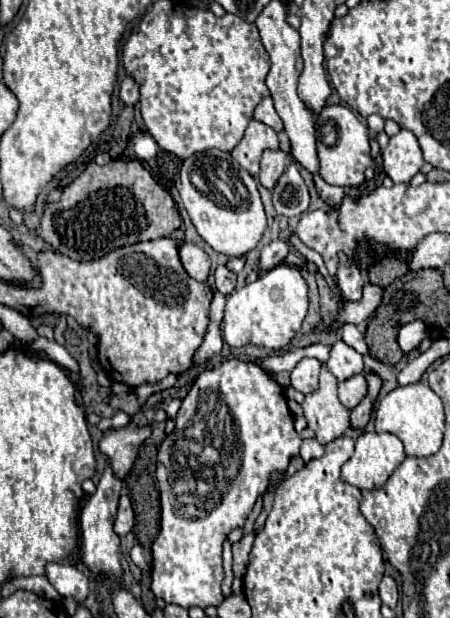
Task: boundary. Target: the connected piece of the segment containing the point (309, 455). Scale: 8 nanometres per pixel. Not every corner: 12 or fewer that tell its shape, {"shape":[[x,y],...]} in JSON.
{"shape":[[314,438],[304,440],[300,456],[304,462],[320,458],[324,446]]}

